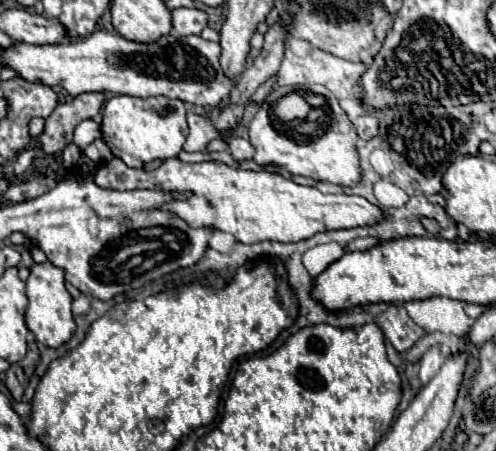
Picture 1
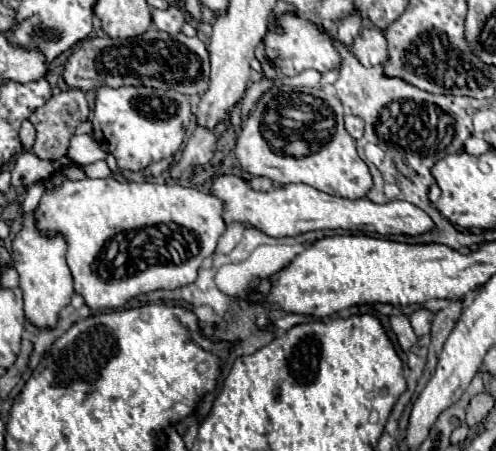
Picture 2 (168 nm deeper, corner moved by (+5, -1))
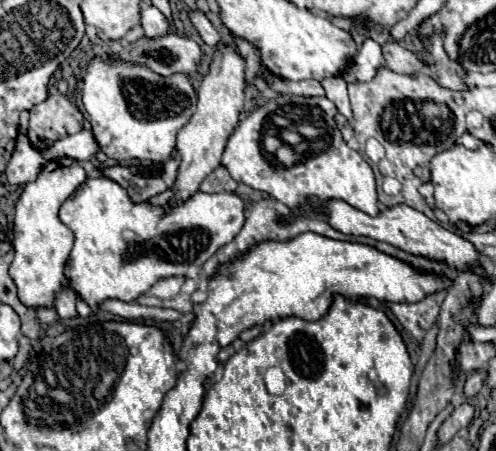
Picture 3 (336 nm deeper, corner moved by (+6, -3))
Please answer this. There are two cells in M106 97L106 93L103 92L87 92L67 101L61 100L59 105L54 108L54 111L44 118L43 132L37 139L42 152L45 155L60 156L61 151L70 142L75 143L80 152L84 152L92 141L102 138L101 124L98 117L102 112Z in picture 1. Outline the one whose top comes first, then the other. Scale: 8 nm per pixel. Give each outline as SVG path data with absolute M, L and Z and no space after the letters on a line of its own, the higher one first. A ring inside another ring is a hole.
M87 92L67 101L61 100L54 111L44 118L43 132L37 139L42 152L60 156L61 151L73 142L73 133L78 124L88 119L98 119L106 97L103 92Z
M88 119L78 124L73 133L73 143L77 145L80 152L84 152L86 147L94 140L102 138L101 124L98 119Z

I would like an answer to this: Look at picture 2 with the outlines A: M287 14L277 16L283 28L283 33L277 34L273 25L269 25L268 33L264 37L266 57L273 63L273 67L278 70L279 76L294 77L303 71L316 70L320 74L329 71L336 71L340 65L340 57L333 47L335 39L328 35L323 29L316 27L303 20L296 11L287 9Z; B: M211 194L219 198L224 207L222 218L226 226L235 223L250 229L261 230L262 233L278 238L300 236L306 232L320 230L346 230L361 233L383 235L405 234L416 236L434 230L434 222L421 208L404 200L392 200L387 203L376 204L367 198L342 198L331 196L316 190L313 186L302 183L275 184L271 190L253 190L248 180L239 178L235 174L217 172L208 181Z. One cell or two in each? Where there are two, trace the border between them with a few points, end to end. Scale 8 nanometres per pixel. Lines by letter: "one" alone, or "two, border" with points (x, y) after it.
A: one
B: one

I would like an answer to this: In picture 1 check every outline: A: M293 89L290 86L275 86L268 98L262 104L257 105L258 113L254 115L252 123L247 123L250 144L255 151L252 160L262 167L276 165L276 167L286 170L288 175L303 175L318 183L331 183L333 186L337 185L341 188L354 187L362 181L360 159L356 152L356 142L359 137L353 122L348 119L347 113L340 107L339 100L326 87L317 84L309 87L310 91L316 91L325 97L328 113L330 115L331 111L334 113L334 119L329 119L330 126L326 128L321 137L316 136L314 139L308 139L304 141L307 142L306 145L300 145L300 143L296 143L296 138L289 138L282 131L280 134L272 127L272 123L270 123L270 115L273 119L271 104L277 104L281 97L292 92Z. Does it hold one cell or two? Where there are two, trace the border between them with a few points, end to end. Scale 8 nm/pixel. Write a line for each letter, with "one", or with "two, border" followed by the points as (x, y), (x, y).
A: one

